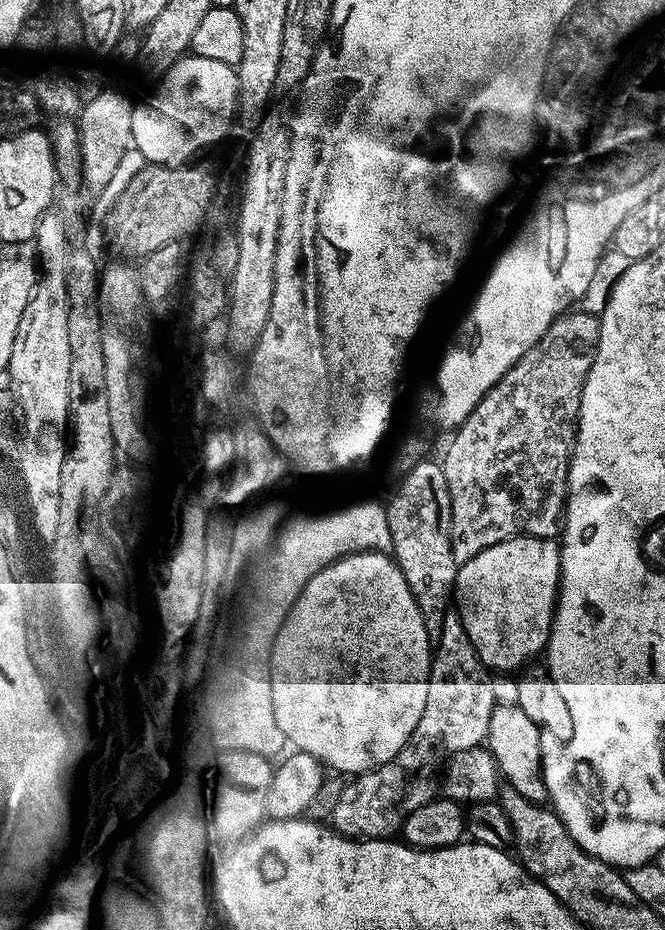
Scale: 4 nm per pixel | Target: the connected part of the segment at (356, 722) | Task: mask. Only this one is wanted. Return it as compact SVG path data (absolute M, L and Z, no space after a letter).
M355 552L334 561L333 564L327 564L310 578L310 582L306 582L272 644L270 682L274 698L274 722L278 722L278 730L282 730L285 741L293 749L318 758L321 764L336 774L369 772L371 768L390 762L394 754L398 754L398 750L406 746L410 734L414 734L414 726L418 726L418 718L422 718L422 709L426 706L426 686L430 678L433 647L433 641L422 622L422 614L418 614L418 602L414 602L414 594L410 594L410 586L406 586L406 578L391 555L382 552Z

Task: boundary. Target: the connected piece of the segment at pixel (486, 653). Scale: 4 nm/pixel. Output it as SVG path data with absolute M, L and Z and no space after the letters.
M511 536L509 540L486 546L486 550L474 554L470 562L457 567L454 604L466 626L466 634L470 634L470 642L485 668L496 674L519 673L524 668L523 664L530 663L539 652L541 655L547 649L559 590L560 545L552 538Z

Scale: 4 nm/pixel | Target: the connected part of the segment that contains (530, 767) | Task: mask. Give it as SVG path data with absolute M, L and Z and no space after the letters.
M515 702L497 703L490 714L488 739L486 747L494 754L496 765L500 767L503 783L509 788L518 790L522 798L543 805L548 800L546 782L542 774L542 729L530 720L529 715L520 709Z

